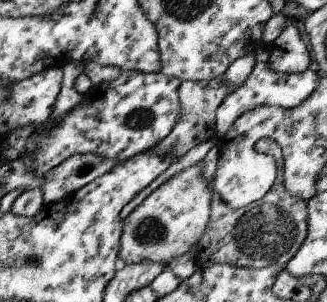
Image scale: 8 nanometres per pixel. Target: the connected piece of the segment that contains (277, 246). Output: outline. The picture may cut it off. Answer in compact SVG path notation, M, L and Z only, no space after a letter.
M263 137L253 146L256 152L275 158L276 180L259 201L239 210L229 208L221 201L219 193L214 191L214 178L218 166L218 145L204 157L202 174L207 180L211 195L211 215L203 235L196 245L189 249L195 257L198 269L205 269L215 264L231 264L240 268L266 268L281 264L287 266L309 235L309 202L291 195L284 186L287 161L282 149L271 137Z

